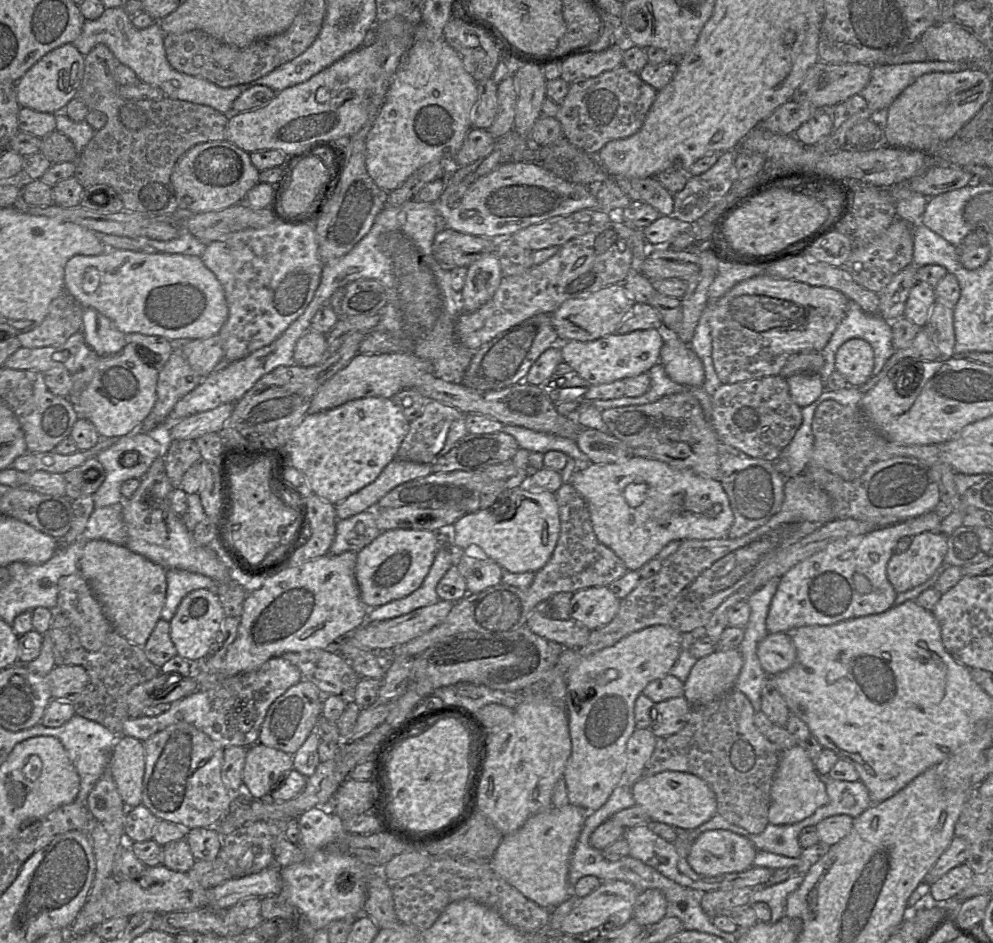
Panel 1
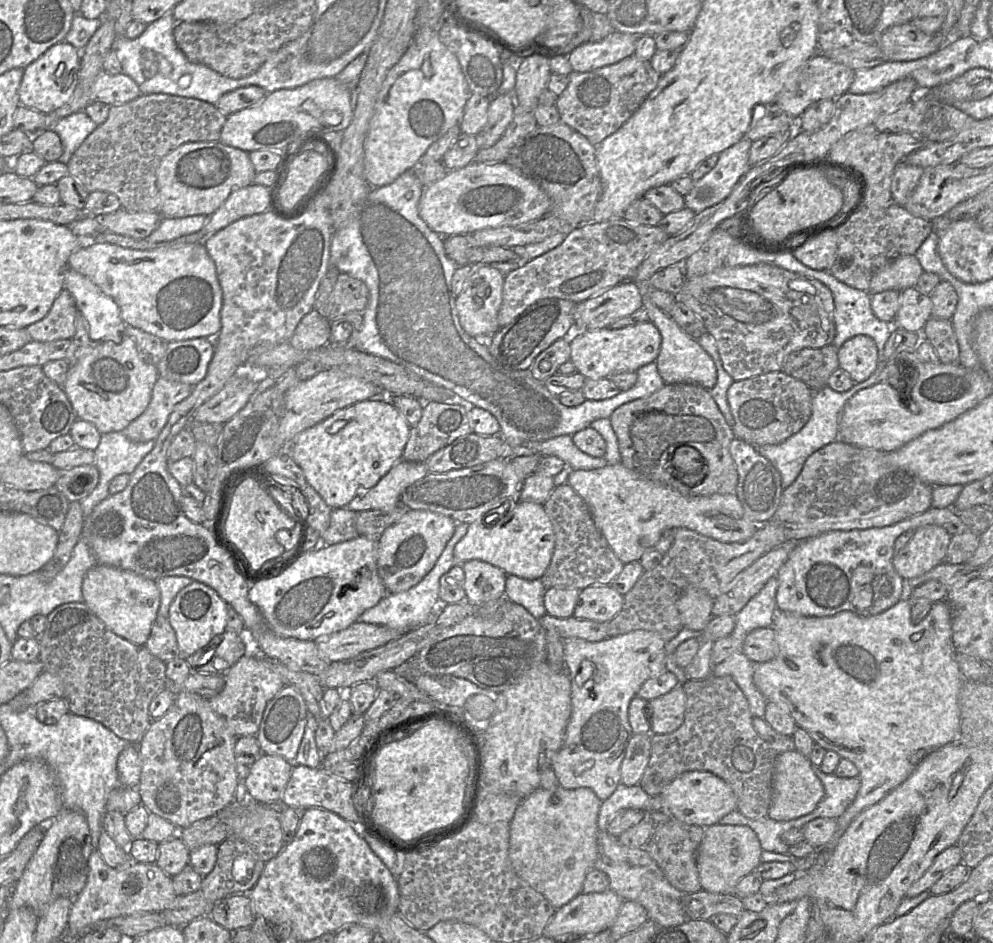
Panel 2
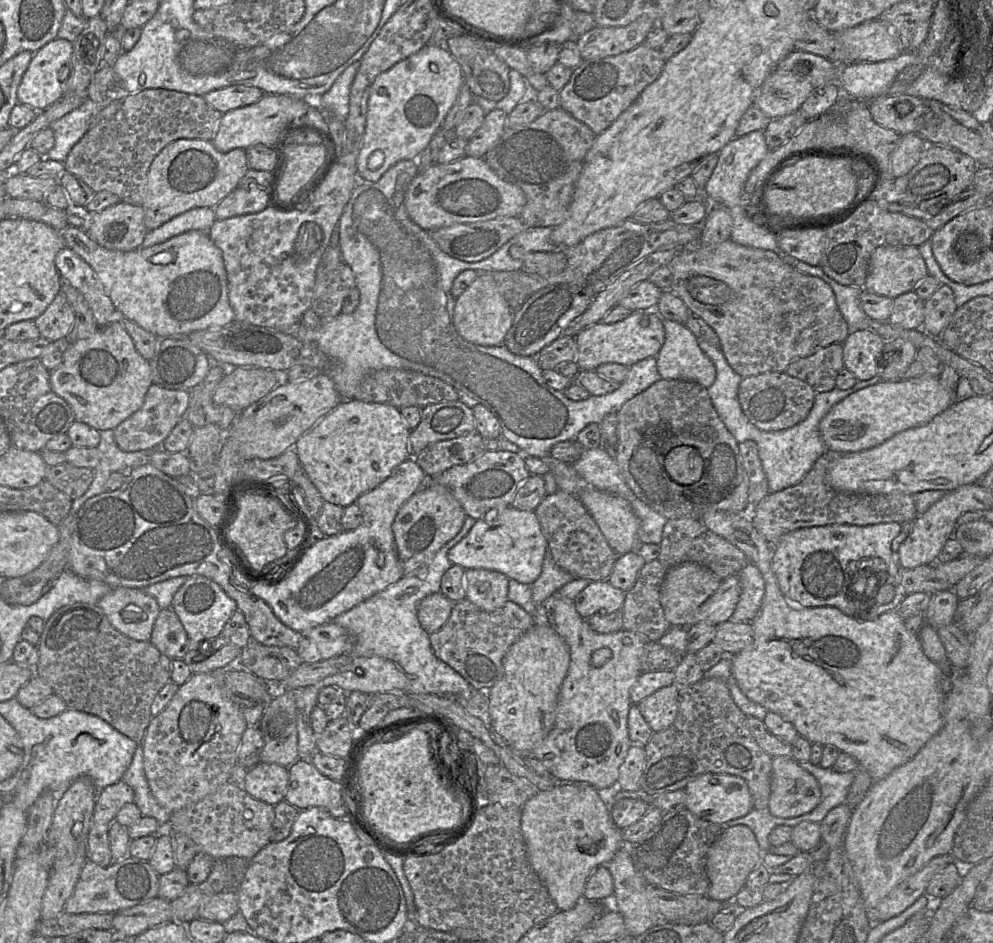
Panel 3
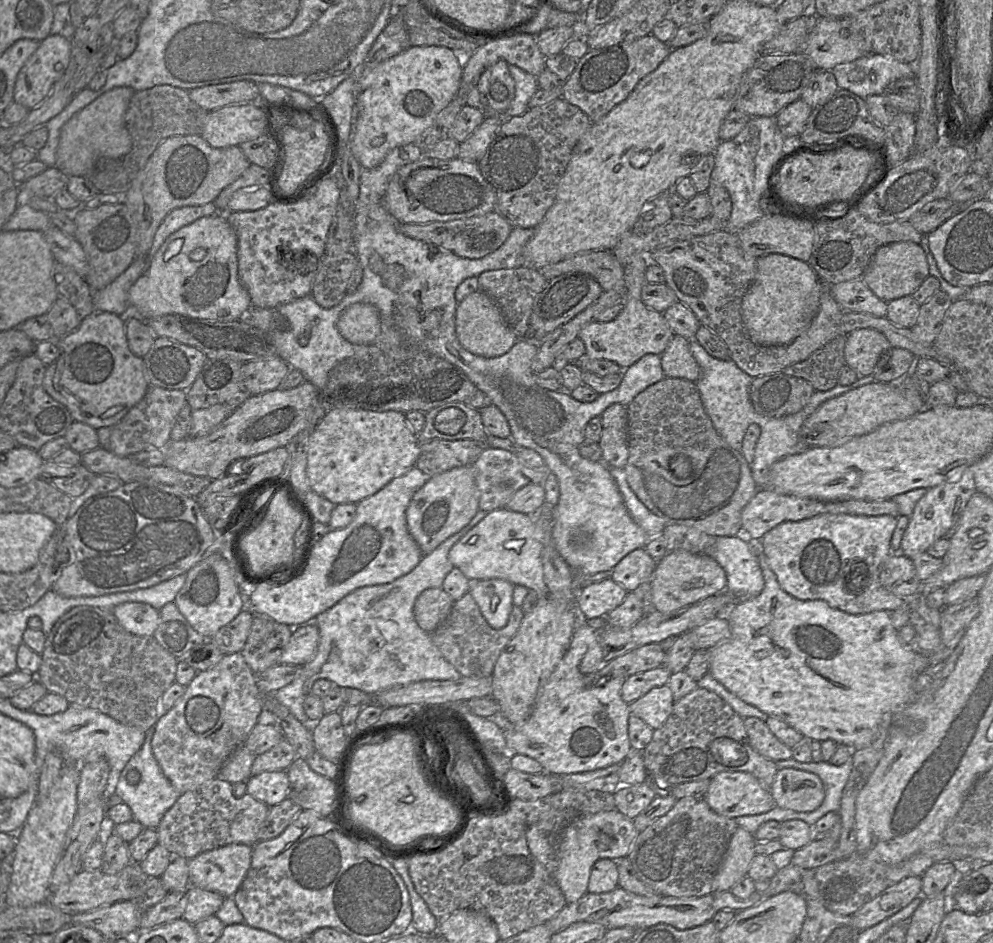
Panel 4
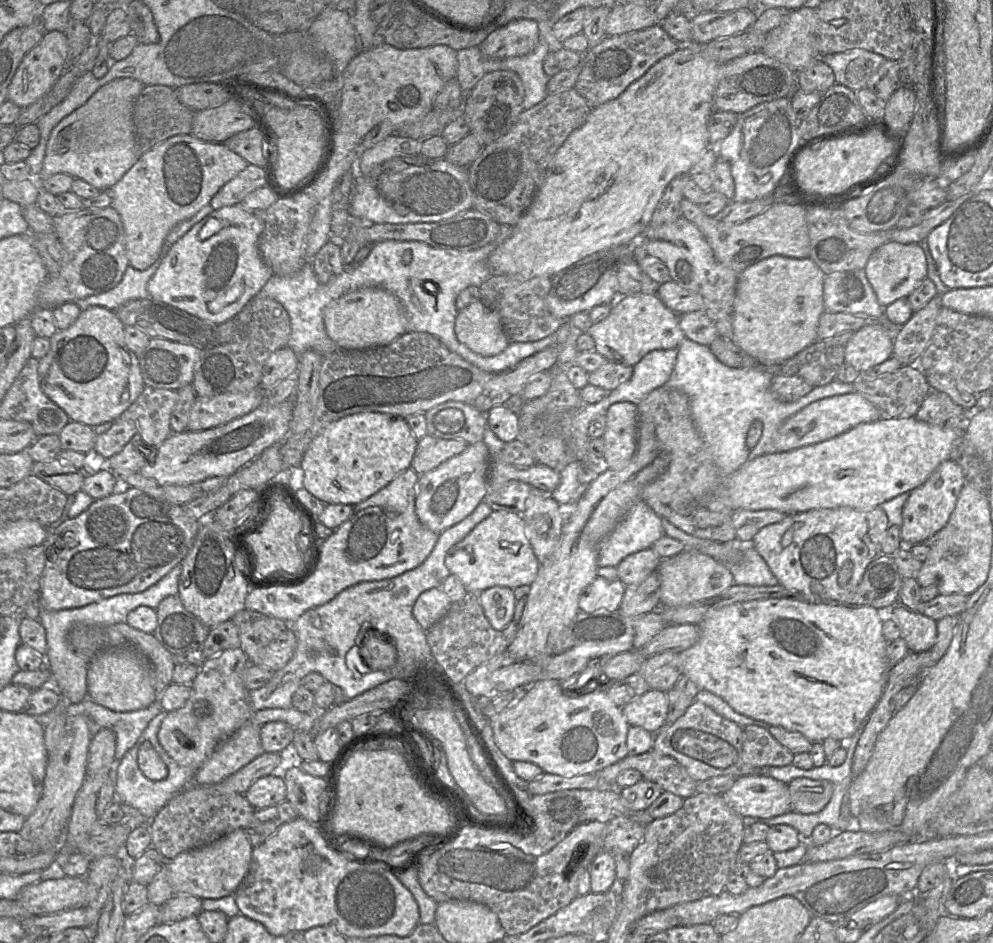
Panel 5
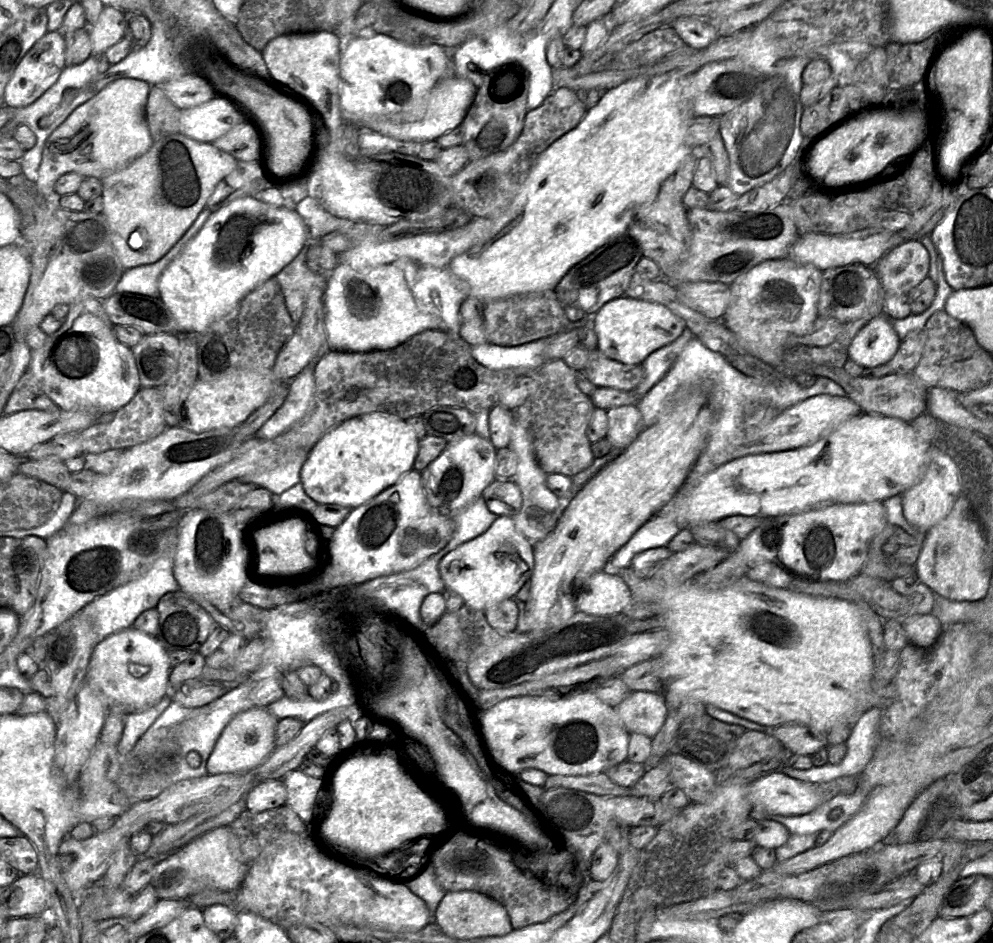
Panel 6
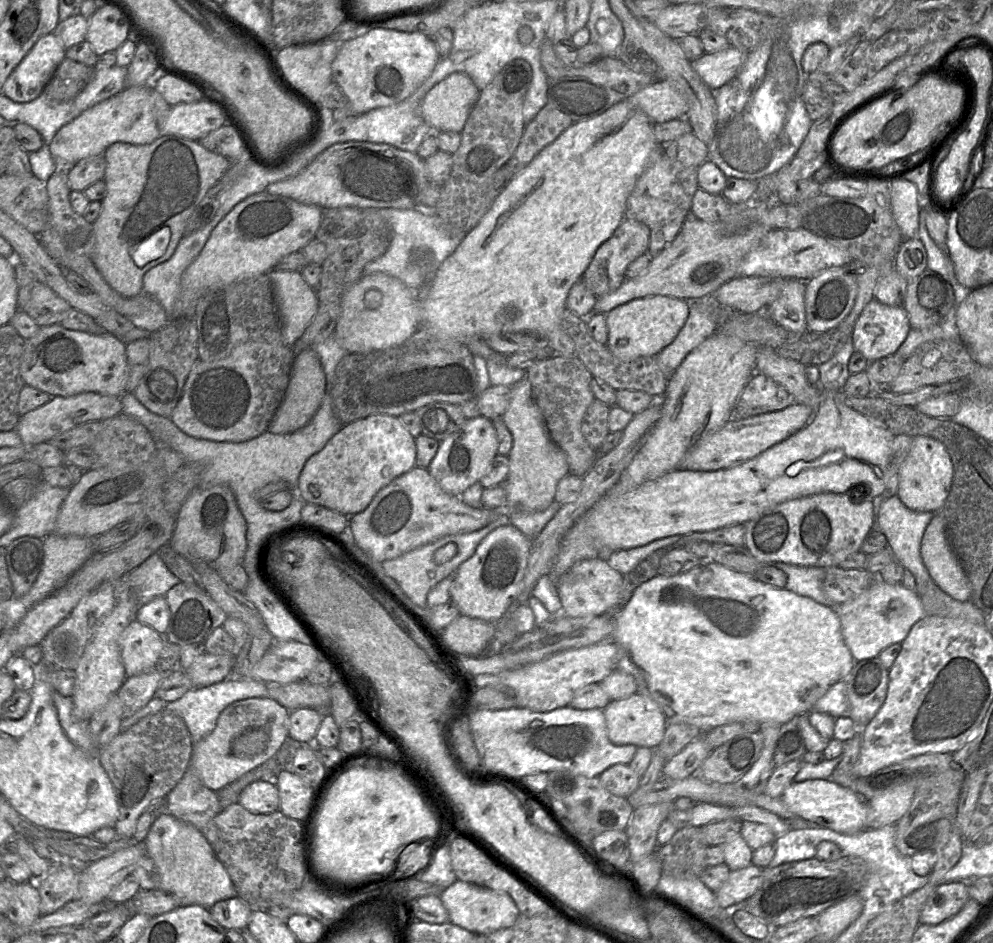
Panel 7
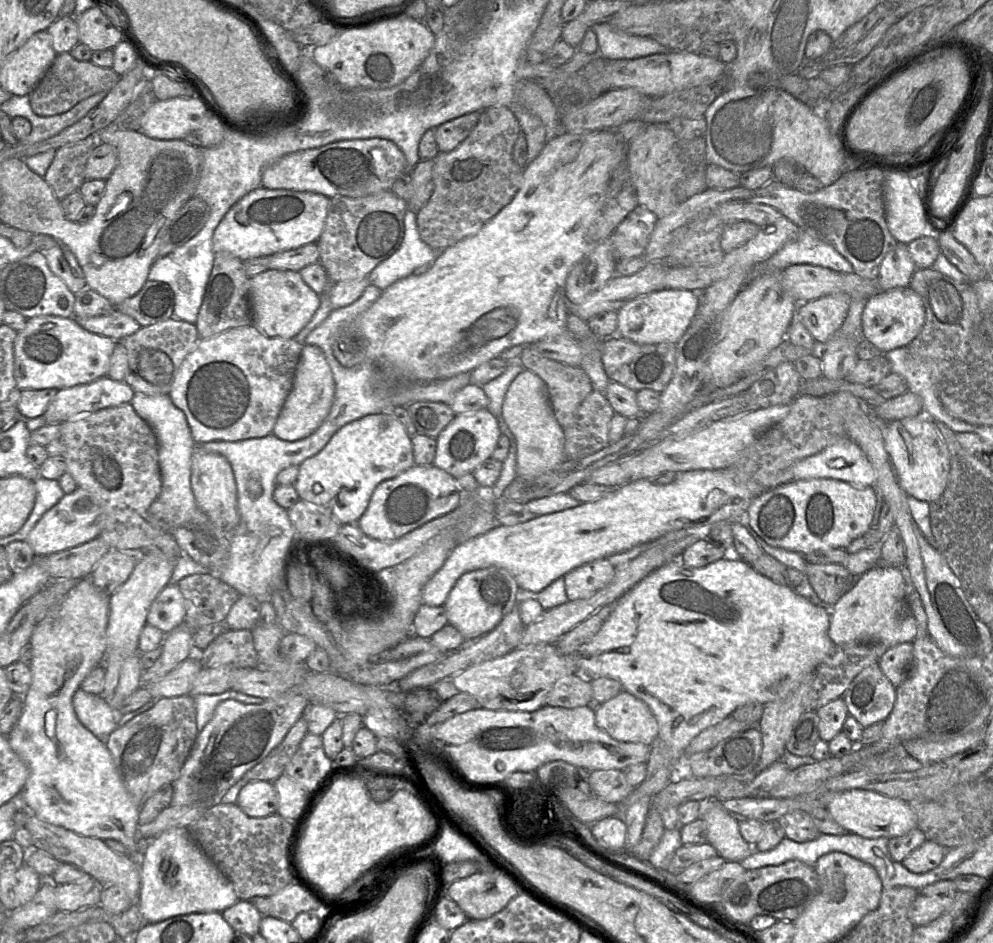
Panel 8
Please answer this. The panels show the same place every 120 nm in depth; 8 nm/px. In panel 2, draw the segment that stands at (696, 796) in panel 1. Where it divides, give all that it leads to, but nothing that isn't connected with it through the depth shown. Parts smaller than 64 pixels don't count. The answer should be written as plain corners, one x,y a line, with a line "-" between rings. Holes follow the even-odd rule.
688,771
678,775
664,787
660,796
666,803
671,817
688,825
704,828
718,824
724,816
737,808
737,799
730,785
706,771

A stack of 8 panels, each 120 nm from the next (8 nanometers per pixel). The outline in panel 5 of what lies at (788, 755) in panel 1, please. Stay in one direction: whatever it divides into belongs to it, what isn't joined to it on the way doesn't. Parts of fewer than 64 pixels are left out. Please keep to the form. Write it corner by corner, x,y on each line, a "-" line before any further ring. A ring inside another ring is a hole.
800,777
788,783
791,810
811,814
821,811
830,801
833,784
828,780

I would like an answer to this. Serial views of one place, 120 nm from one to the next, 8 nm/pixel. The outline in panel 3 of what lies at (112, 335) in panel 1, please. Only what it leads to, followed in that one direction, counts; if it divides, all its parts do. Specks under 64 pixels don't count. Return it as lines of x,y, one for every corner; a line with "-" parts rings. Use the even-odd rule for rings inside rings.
65,246
57,253
55,265
61,278
83,295
98,327
118,318
118,312
101,281
79,255

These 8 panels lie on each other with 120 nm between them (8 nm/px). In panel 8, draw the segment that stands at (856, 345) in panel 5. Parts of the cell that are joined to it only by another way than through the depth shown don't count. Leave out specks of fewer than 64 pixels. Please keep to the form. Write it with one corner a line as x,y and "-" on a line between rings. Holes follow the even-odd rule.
909,286
896,288
867,299
862,313
862,335
884,354
906,347
920,333
924,323
925,307
920,296

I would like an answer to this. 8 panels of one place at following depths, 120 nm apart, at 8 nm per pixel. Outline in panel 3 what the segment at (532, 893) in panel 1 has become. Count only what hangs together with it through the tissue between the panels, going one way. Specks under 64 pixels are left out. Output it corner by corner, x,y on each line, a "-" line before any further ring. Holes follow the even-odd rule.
560,783
550,790
540,791
521,808
521,830
528,860
558,911
572,909
583,897
592,871
606,865
623,845
622,831
611,818
596,788
588,783

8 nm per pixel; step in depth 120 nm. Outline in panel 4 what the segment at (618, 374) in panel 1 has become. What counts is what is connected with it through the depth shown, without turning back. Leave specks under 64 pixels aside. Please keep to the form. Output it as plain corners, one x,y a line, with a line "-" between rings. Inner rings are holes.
646,253
633,255
624,268
625,293
622,312
610,322
592,321
581,329
578,337
584,342
585,358
610,360
626,369
646,354
661,355
664,352
675,334
663,313
648,308
641,300
642,288
647,283
646,269
650,263

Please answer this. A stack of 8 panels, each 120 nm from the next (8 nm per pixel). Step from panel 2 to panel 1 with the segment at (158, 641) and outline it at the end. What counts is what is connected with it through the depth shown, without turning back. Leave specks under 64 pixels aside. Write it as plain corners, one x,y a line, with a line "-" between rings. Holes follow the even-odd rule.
160,618
142,648
147,659
158,668
177,655
170,636
170,622

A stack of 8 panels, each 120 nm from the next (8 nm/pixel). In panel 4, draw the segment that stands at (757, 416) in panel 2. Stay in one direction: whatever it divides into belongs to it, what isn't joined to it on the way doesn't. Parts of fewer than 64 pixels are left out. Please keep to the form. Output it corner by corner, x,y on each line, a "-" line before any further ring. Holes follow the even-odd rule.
780,372
755,377
749,388
749,398
760,415
780,418
799,412
814,391
808,381

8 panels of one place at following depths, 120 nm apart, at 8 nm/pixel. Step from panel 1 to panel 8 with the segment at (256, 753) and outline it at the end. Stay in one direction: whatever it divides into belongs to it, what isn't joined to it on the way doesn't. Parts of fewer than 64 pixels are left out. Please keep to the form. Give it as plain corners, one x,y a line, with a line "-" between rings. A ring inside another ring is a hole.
261,780
247,783
238,794
237,805
254,818
277,813
278,795
274,783

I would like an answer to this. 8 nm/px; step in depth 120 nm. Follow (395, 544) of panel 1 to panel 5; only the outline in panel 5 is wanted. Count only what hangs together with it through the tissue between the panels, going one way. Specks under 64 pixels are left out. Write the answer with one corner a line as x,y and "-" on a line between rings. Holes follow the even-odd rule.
483,441
469,444
460,454
420,475
415,500
415,512
419,521
440,535
469,516
486,495
490,456

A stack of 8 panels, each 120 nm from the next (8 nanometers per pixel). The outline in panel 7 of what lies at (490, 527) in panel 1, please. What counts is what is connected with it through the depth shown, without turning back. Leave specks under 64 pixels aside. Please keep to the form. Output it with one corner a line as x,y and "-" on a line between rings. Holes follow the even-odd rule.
512,524
490,532
475,553
452,574
450,597
461,615
496,623
515,602
523,582
532,540

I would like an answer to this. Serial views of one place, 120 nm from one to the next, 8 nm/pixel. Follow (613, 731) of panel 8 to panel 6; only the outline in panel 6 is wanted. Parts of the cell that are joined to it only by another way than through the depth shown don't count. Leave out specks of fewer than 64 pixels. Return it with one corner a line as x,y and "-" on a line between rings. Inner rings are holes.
630,693
616,708
624,727
630,733
653,738
663,726
668,708
660,693

